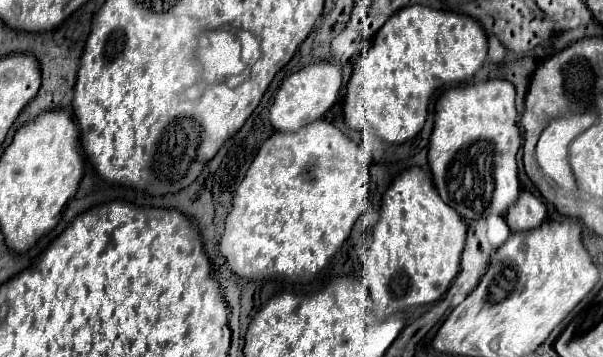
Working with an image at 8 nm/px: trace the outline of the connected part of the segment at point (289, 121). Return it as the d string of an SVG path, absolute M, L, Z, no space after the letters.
M315 63L307 65L301 71L289 75L279 91L275 93L275 101L269 113L269 121L277 131L299 131L307 123L313 123L321 119L337 101L339 89L341 89L343 77L341 77L341 67L333 63Z

